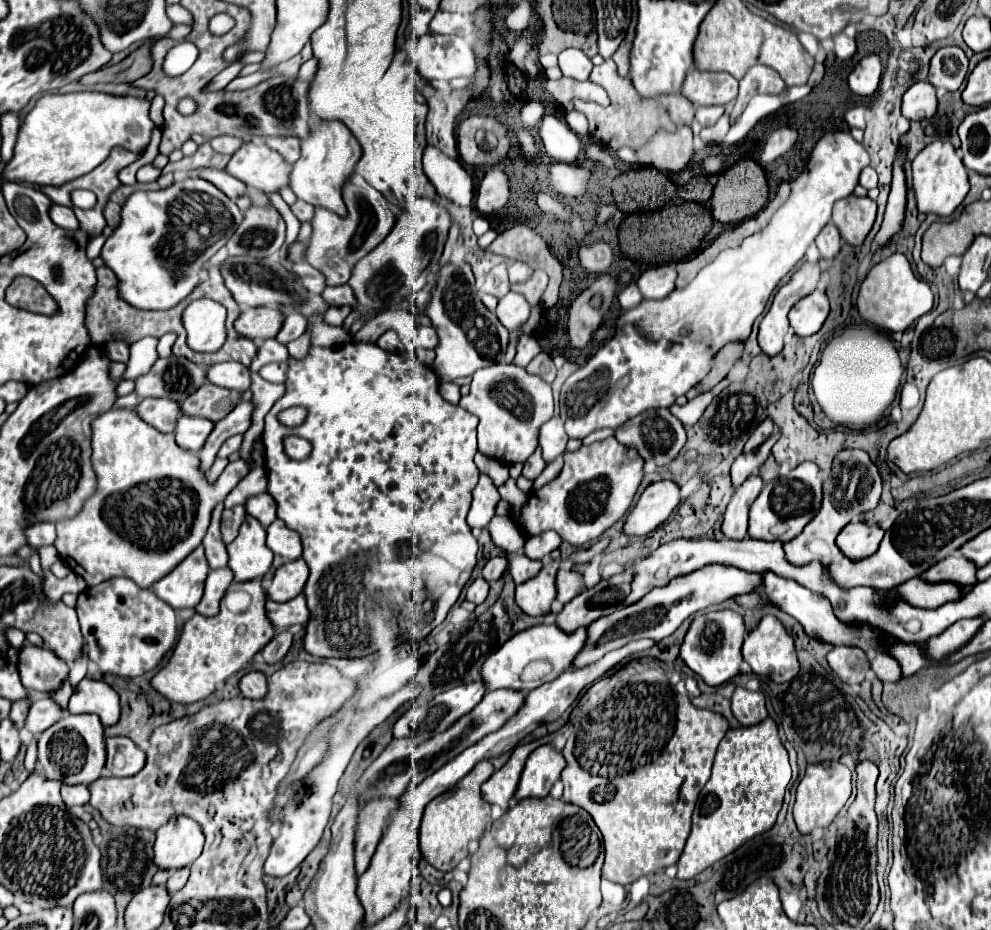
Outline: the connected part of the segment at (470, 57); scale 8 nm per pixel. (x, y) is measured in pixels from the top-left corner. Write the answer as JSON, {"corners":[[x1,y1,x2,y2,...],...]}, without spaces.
{"corners":[[423,35,407,43,409,61,429,81,473,77,477,71,473,47,457,35]]}

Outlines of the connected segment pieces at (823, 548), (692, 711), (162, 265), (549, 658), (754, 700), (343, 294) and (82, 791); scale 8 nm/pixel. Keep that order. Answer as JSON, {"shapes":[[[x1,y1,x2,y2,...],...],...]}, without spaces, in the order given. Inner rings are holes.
{"shapes":[[[859,449,841,451,837,455,837,459,833,461,831,491,827,491,823,495,823,503,821,503,821,511,819,511,817,519,813,519,801,531,801,535,797,535,797,539,783,545,787,561,793,563,795,567,803,567,811,561,821,561,823,565,829,565,835,559,839,559,841,549,837,547,835,537,849,521,855,521,857,515,861,515,863,507,865,507,865,511,875,509,879,503,879,497,881,497,881,477,879,477,877,467,871,463,869,455]],[[631,661,625,667,621,667,613,677,603,677,595,685,591,685,589,691,579,699,579,703,573,709,569,721,573,725,573,731,571,731,571,735,569,735,567,743,565,743,565,749,563,749,563,757,567,761,567,767,561,773,561,781,563,781,564,786,563,801,583,807,595,819,597,827,601,829,603,847,605,847,603,877,613,881,613,883,619,883,619,885,629,885,629,883,633,883,635,879,639,879,643,875,651,875,651,873,657,873,663,867,675,865,691,832,691,815,693,815,693,809,695,809,697,795,711,777,711,767,713,767,717,745,725,737,725,733,729,729,727,719,723,715,719,715,719,713,709,711,709,709,693,707,687,695,681,695,681,693,677,693,675,687,671,687,665,669,649,667,647,661]],[[187,177,161,191,135,191,121,211,121,225,109,235,101,257,121,281,121,299,137,309,171,309,183,301,201,281,199,271,227,243,239,227,243,215,239,207,213,183,201,177]],[[551,623,519,631,501,647,501,651,495,651,485,661,485,667,481,669,485,685,489,687,489,691,505,687,529,693,531,689,537,689,543,683,557,679,565,669,569,669,579,651,585,647,585,643,587,643,587,627,579,627,573,633,565,633,561,631,561,627,557,627,557,623]],[[737,687,731,697,731,711,741,725,757,725,767,717,765,697,759,691,747,691,743,687]],[[339,285,339,287,327,287,325,291,323,291,323,299,327,301,327,303,331,303,331,305,349,305,349,307,353,307,353,305,357,305,357,297,355,297,355,293,353,293,353,289,349,287,349,285]],[[61,787,61,797,67,807,73,805,87,805,89,803,89,789,87,787]]]}

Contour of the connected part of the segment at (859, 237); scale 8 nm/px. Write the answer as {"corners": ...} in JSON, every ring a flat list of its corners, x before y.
{"corners":[[849,195,835,203,833,223,849,245,861,245,875,223,877,203,869,197]]}

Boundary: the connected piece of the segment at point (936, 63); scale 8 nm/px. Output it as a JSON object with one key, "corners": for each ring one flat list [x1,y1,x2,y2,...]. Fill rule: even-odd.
{"corners":[[951,45,951,47,941,47,929,67,929,83,935,87,943,87,949,91,957,91,961,83,967,77,967,57,963,49]]}

